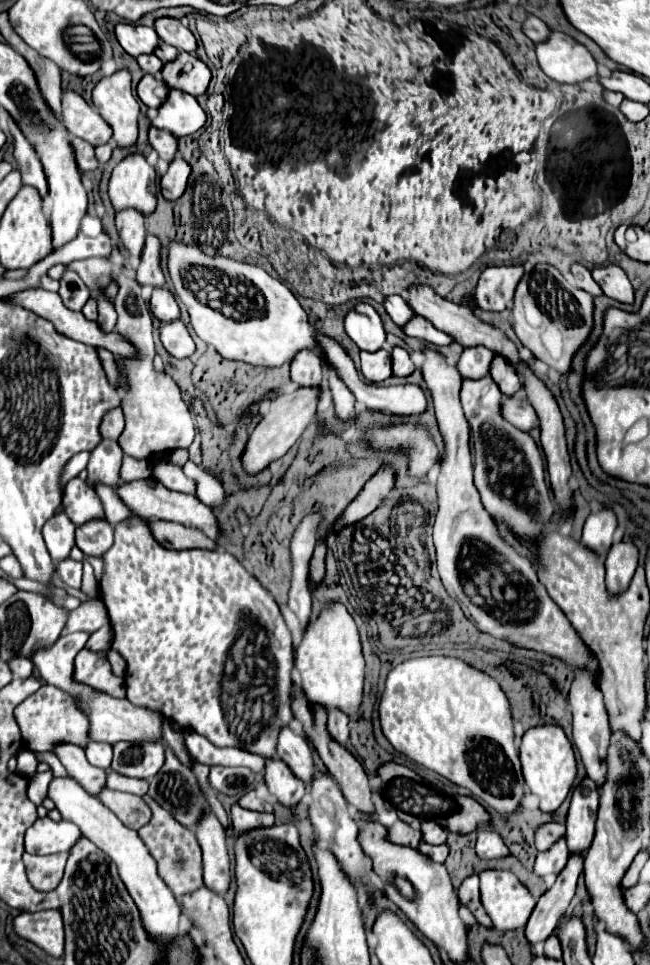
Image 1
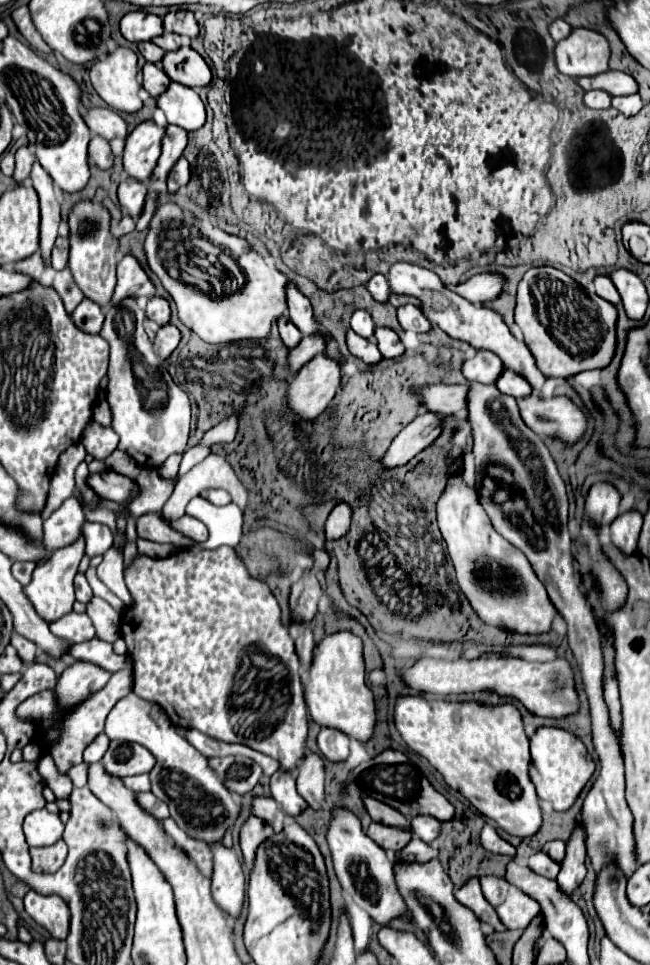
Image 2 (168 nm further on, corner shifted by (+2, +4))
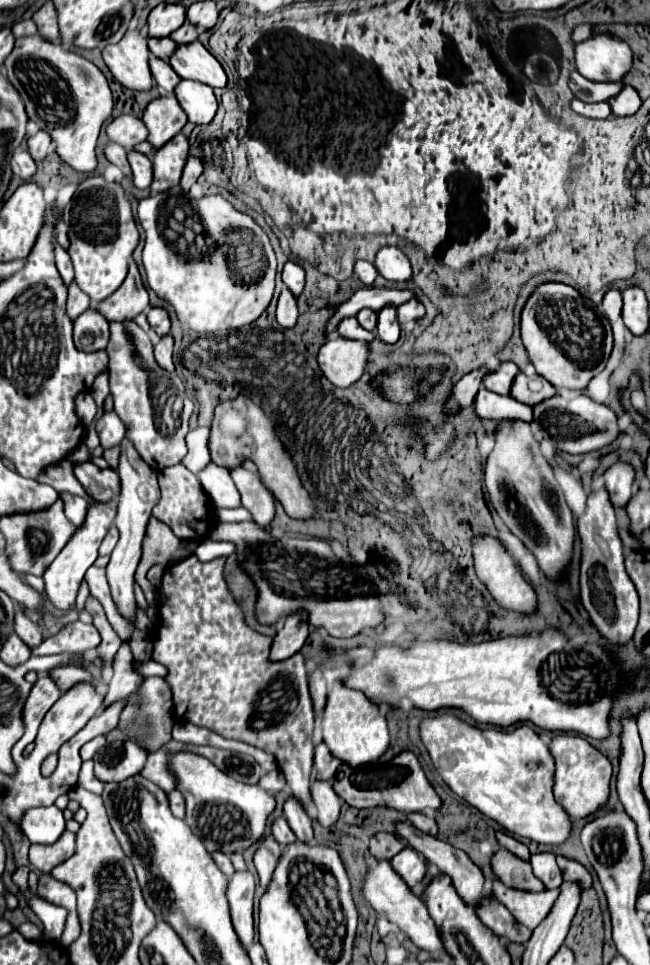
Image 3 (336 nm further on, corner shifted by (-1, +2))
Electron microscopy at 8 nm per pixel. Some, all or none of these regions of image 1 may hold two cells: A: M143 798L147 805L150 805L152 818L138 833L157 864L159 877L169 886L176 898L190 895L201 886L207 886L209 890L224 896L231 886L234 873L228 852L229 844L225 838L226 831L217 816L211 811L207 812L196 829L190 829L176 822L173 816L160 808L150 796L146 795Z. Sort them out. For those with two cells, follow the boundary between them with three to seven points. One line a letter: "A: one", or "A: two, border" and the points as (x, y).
A: two, border (194, 829), (194, 836), (198, 841), (201, 851), (204, 885)

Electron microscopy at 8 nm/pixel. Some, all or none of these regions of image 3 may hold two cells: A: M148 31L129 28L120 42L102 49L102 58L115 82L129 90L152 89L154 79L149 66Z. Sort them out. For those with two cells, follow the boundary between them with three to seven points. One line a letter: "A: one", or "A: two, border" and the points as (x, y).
A: one

